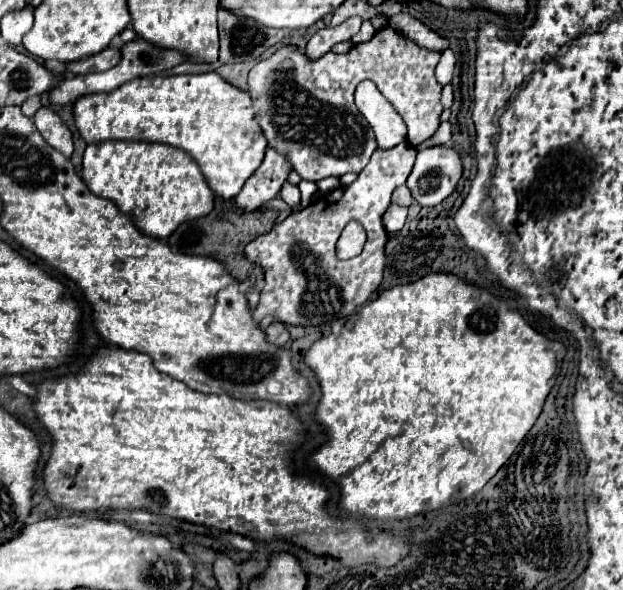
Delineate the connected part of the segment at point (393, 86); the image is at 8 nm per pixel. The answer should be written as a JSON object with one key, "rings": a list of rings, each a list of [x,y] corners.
{"rings":[[[385,26],[369,42],[353,46],[347,54],[327,52],[317,60],[305,56],[297,46],[283,46],[253,66],[247,84],[255,120],[269,146],[287,156],[303,180],[317,182],[327,176],[339,178],[345,172],[361,172],[373,154],[373,130],[353,102],[353,92],[363,80],[373,80],[403,116],[411,146],[429,138],[437,130],[443,110],[439,102],[441,86],[435,80],[437,62],[439,52],[419,48],[413,40]]]}

